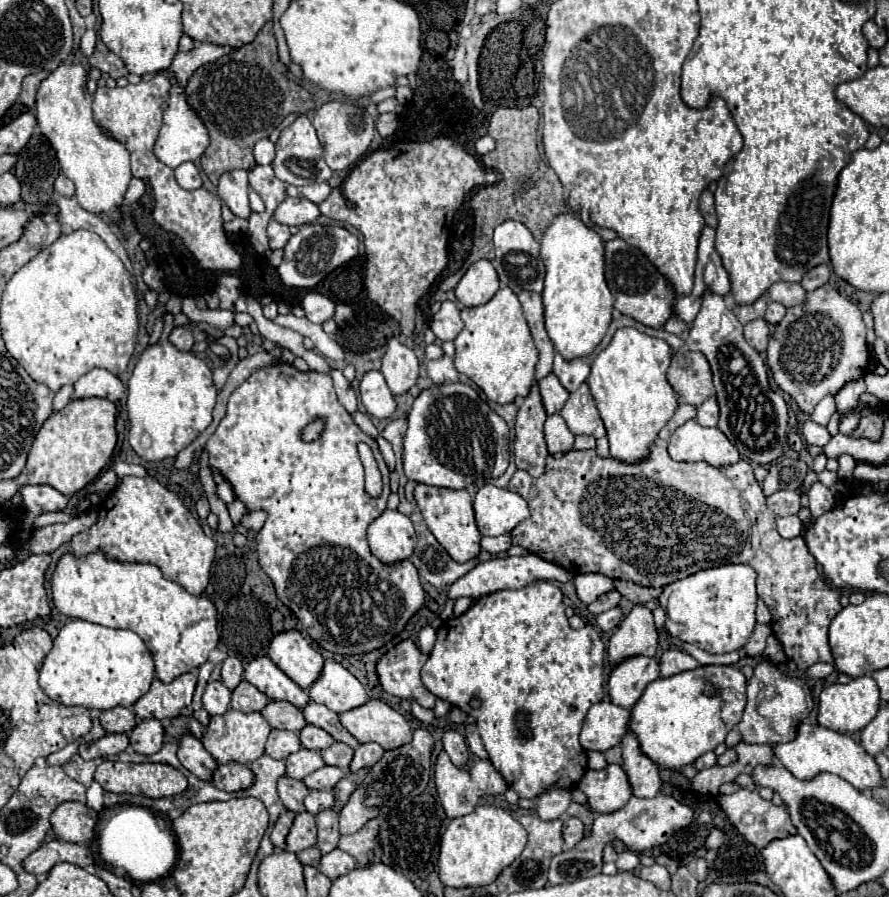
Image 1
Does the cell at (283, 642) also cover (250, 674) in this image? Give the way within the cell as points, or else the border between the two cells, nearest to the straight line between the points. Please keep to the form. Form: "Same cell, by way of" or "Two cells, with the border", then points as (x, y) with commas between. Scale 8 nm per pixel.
Two cells, with the border (268, 656), (297, 685), (308, 690)

